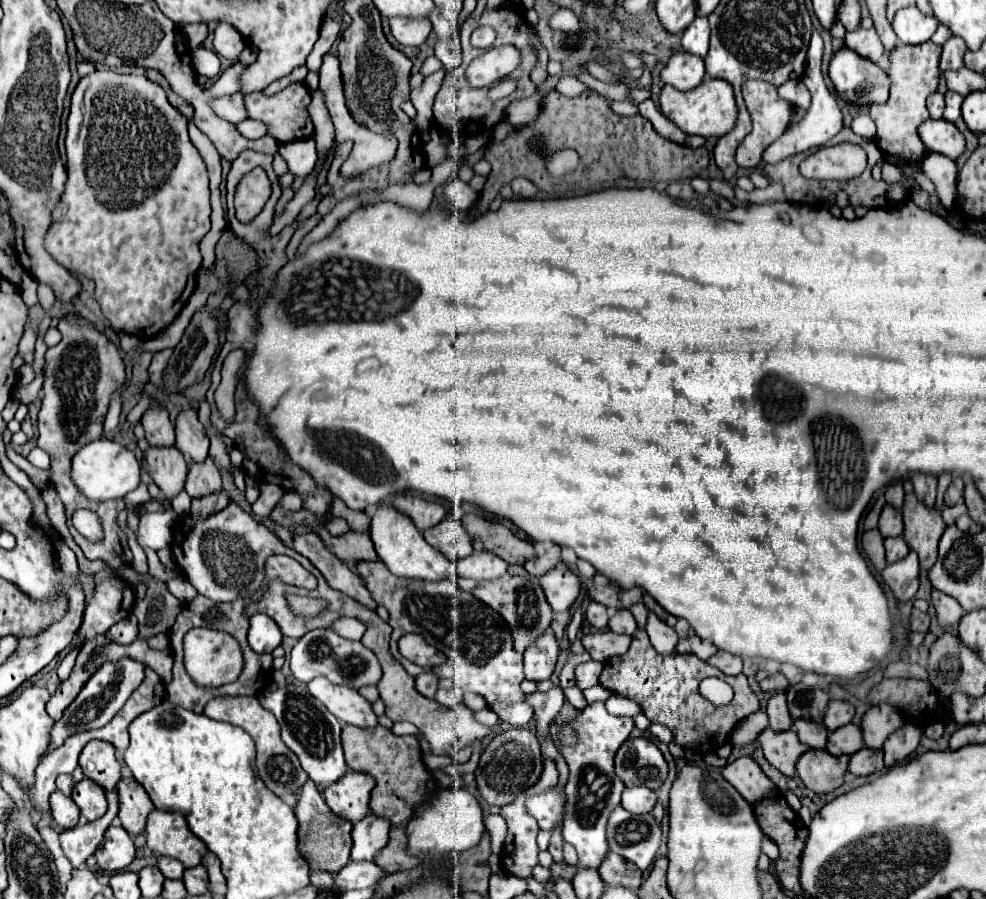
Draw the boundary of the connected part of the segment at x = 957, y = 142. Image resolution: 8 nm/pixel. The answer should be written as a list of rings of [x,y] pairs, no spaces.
[[[928,119],[918,129],[922,143],[936,153],[942,153],[950,159],[958,159],[964,153],[966,141],[964,135],[956,129],[954,123],[946,119]]]

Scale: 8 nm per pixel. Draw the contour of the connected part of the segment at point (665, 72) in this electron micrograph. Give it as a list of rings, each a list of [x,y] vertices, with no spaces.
[[[676,53],[668,59],[666,67],[660,71],[660,79],[680,91],[690,91],[698,87],[704,79],[704,59],[692,53]]]

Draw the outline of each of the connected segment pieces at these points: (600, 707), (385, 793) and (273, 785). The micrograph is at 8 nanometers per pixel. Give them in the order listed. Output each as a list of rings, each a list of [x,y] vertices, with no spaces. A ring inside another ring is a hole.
[[[592,703],[592,705],[588,705],[584,711],[580,711],[576,721],[564,721],[564,719],[558,717],[554,721],[552,729],[550,729],[556,747],[560,749],[562,757],[566,759],[566,763],[570,767],[570,777],[568,777],[568,783],[566,783],[566,799],[568,801],[566,801],[566,817],[564,817],[562,835],[564,835],[564,841],[568,841],[576,849],[576,853],[578,853],[578,867],[598,869],[602,865],[606,853],[608,853],[608,845],[606,845],[606,821],[610,817],[610,809],[614,809],[614,805],[620,803],[620,795],[624,791],[622,781],[614,773],[614,755],[616,755],[618,747],[628,739],[632,729],[634,729],[634,721],[630,717],[610,715],[606,711],[604,703]],[[564,723],[570,725],[578,733],[578,741],[572,747],[560,747],[558,745],[558,729],[562,729]]]
[[[344,725],[342,747],[346,755],[346,765],[352,771],[368,773],[376,779],[376,787],[372,789],[370,809],[376,817],[390,821],[390,841],[378,853],[376,865],[386,873],[398,873],[420,865],[424,855],[408,855],[408,835],[406,835],[406,827],[412,815],[416,813],[418,807],[422,807],[428,801],[428,791],[430,791],[428,781],[432,779],[432,773],[426,769],[422,761],[422,749],[418,737],[416,735],[398,737],[390,729],[384,729],[380,725],[374,729]]]
[[[214,697],[206,707],[204,707],[204,715],[210,719],[218,719],[218,721],[228,721],[232,725],[242,727],[256,743],[256,769],[260,779],[264,781],[264,785],[278,797],[282,797],[284,793],[296,793],[308,779],[306,771],[300,767],[298,757],[284,745],[282,737],[280,737],[280,725],[276,721],[276,717],[266,711],[256,697]]]

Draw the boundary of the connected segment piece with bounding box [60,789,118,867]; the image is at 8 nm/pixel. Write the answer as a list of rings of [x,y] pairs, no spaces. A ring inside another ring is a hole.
[[[116,789],[106,793],[108,797],[108,811],[104,817],[96,819],[94,823],[86,823],[84,827],[74,827],[74,829],[66,829],[60,833],[60,843],[62,843],[62,851],[64,855],[72,861],[74,867],[80,867],[90,855],[94,855],[94,851],[98,849],[98,845],[104,839],[104,833],[108,829],[108,825],[112,823],[112,819],[116,817],[116,809],[118,809],[118,795]]]

